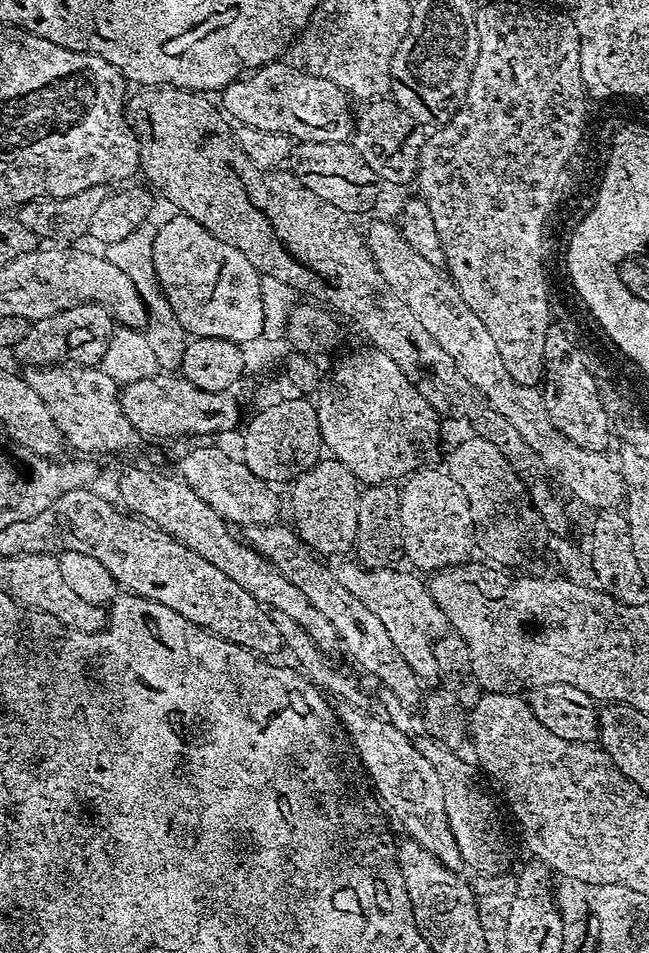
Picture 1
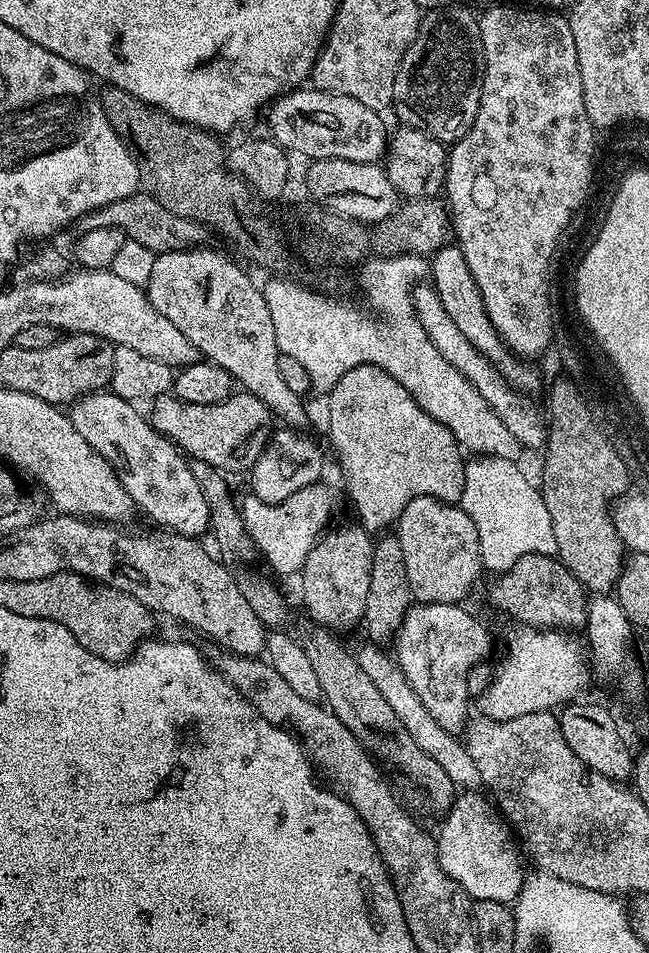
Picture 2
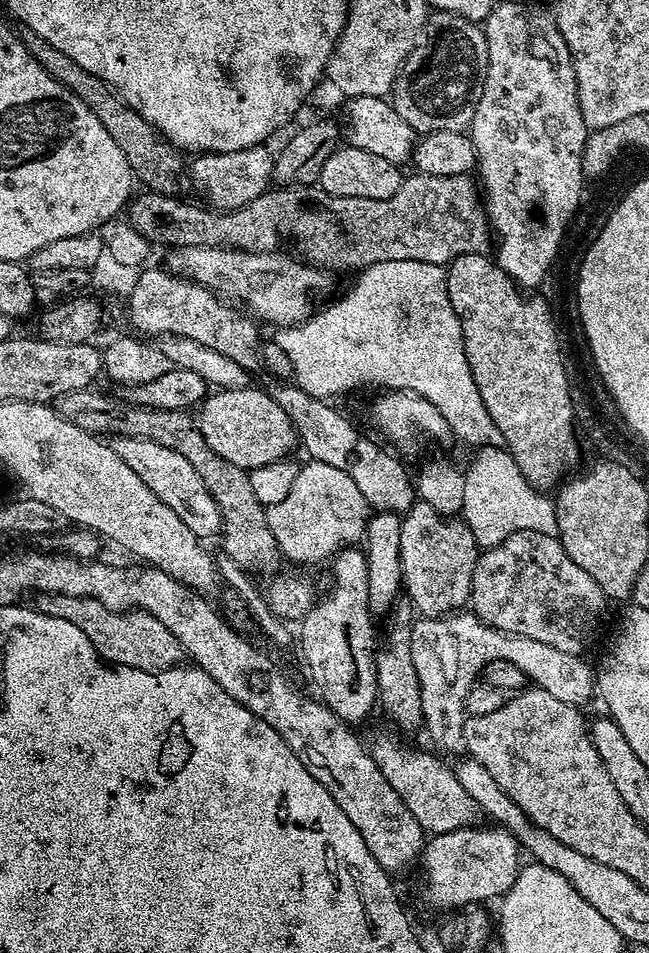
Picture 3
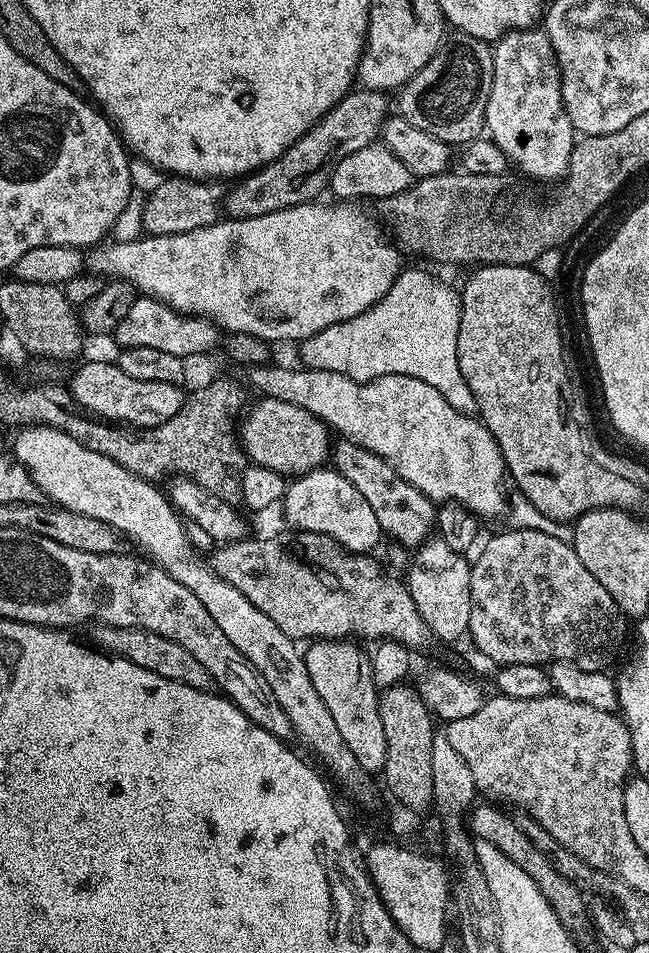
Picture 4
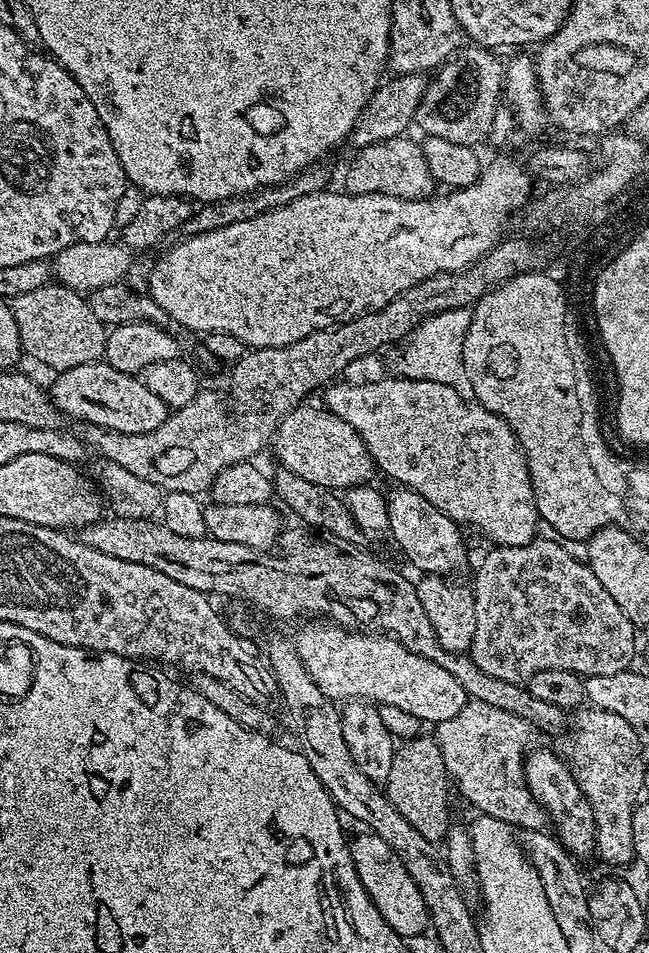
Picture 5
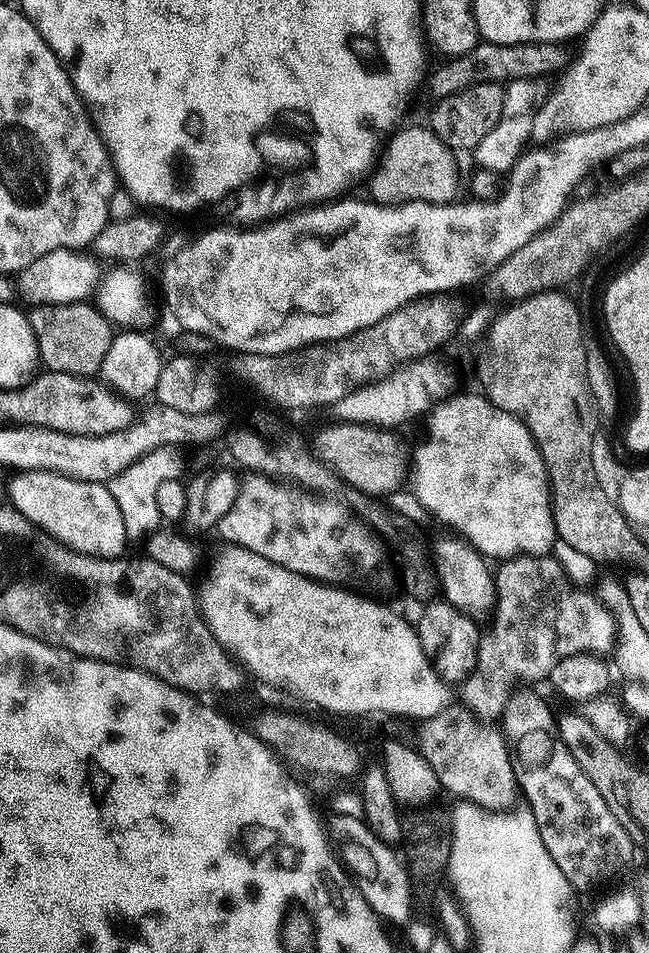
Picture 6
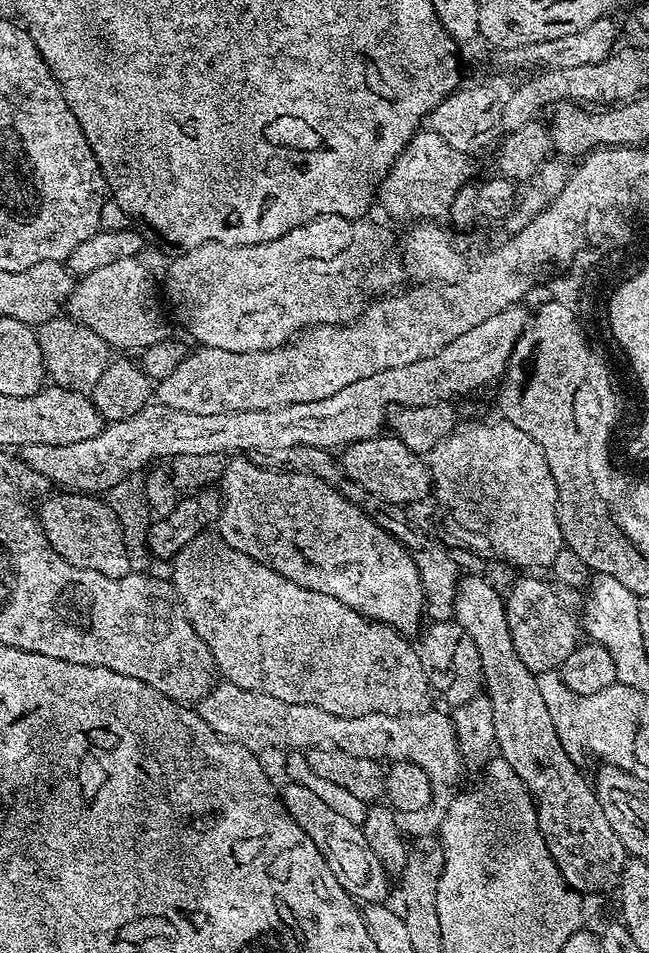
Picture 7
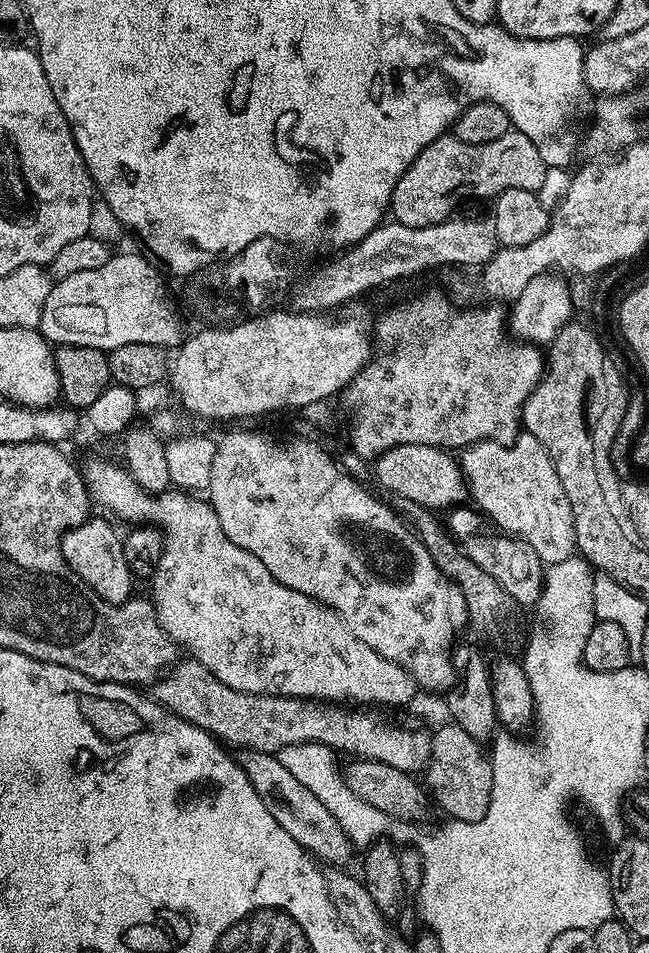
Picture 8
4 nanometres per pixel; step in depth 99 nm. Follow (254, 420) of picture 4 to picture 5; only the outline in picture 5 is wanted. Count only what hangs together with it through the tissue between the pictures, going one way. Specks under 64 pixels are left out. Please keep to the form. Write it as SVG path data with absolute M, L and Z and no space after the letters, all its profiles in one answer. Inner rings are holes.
M301 406L280 420L274 433L276 456L283 467L308 482L333 490L349 490L372 480L372 455L359 434L342 418L323 407Z

